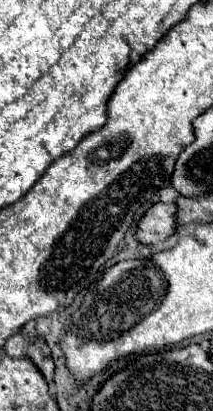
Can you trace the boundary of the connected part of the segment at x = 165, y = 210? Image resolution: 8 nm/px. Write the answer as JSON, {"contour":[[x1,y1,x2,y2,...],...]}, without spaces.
{"contour":[[156,203,146,211,138,223,136,239,144,245,154,245,168,239,176,231,176,213,178,205,174,203]]}

